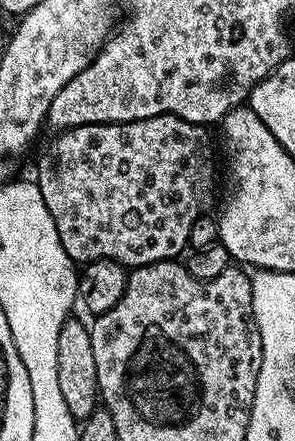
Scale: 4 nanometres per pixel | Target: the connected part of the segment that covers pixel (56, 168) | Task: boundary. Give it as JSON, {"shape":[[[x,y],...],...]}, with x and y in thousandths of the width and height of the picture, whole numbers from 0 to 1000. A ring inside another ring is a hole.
{"shape":[[[556,256],[549,265],[414,274],[380,283],[271,283],[251,293],[197,299],[193,313],[156,333],[153,349],[125,365],[119,408],[132,433],[146,433],[146,460],[159,460],[173,497],[186,497],[186,524],[200,524],[200,551],[214,569],[227,569],[227,578],[254,596],[400,592],[427,605],[508,601],[610,585],[641,553],[647,506],[698,490],[705,474],[695,472],[722,456],[722,329],[708,322],[708,299],[712,295],[692,283],[664,283],[576,256]]]}

